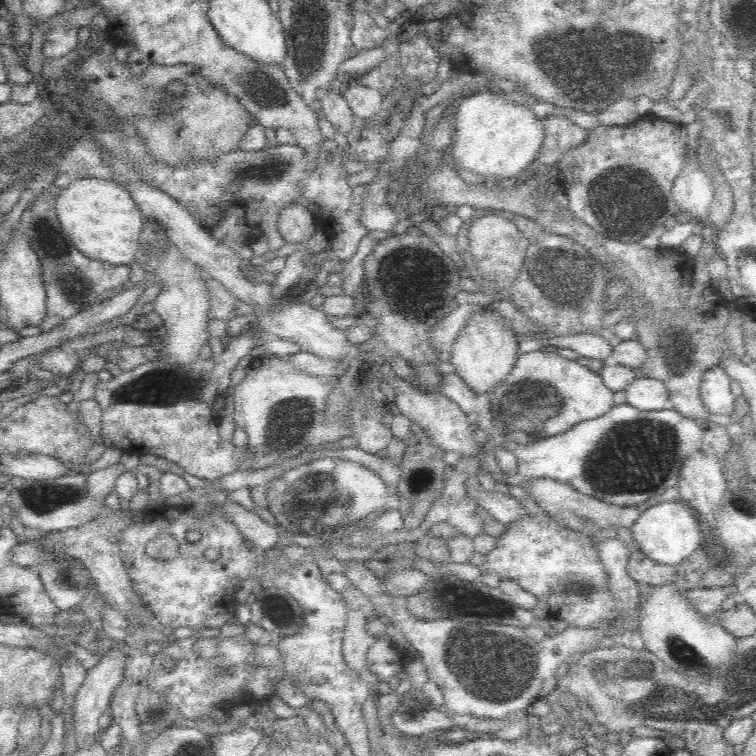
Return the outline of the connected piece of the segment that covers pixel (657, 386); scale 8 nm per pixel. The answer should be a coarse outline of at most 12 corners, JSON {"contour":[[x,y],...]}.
{"contour":[[638,376],[626,402],[638,410],[664,410],[664,382]]}

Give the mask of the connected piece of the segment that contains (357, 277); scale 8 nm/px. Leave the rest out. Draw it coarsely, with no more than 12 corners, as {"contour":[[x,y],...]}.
{"contour":[[354,254],[342,272],[320,272],[324,298],[354,296],[364,282],[364,256]]}

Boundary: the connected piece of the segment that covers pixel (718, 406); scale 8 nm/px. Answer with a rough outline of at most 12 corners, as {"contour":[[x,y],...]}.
{"contour":[[718,364],[706,370],[702,402],[714,416],[734,406],[730,376]]}

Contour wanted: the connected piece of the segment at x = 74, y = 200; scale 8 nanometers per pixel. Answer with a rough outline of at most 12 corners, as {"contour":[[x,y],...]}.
{"contour":[[72,182],[56,216],[92,260],[130,266],[144,214],[130,192]]}

